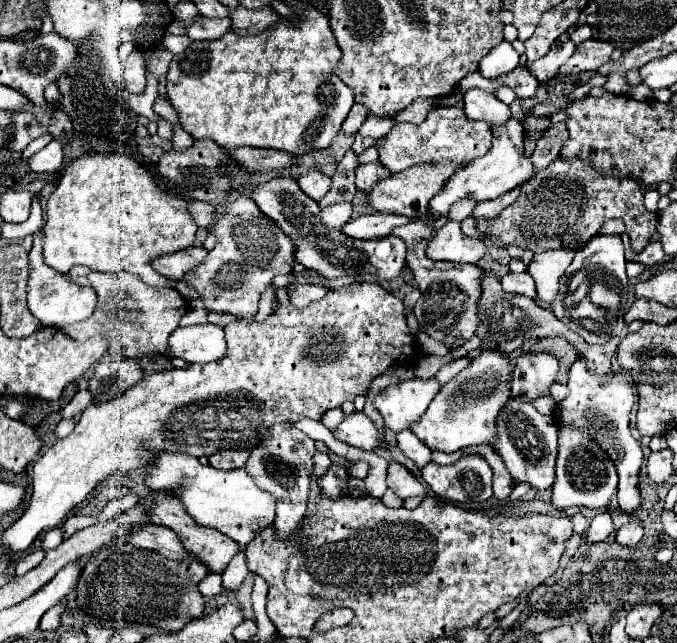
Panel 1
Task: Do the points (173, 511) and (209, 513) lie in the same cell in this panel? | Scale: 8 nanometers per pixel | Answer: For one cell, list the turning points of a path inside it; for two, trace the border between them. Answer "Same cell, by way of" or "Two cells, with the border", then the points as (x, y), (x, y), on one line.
Two cells, with the border (177, 496), (181, 500), (181, 504), (184, 504), (185, 512), (188, 512), (189, 516), (192, 516), (193, 520), (197, 521), (197, 524), (219, 531)

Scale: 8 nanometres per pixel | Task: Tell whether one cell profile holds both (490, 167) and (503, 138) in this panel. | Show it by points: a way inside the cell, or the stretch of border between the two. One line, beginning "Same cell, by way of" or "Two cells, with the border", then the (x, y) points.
Same cell, by way of (500, 155)

